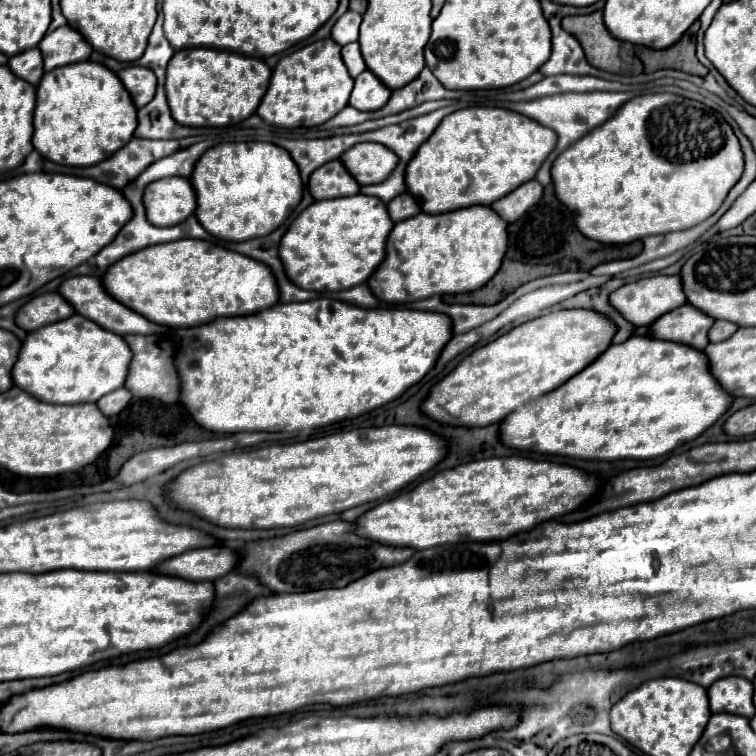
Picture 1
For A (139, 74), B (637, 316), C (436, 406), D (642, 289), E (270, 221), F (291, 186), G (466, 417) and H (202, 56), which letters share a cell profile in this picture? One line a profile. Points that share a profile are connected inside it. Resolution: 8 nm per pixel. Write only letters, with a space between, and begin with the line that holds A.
A
B D
C G
E F
H

